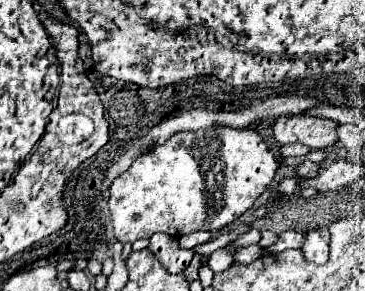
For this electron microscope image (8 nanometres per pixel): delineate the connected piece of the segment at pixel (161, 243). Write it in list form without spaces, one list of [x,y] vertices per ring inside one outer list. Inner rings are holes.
[[[163,233],[151,237],[149,249],[157,255],[157,259],[167,267],[169,273],[183,273],[195,255],[191,249],[181,247],[179,239],[173,239]]]

